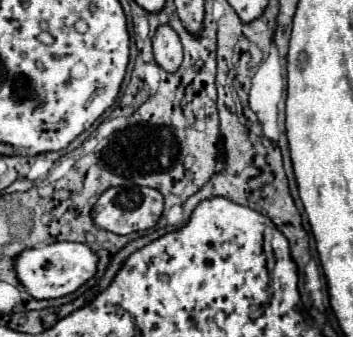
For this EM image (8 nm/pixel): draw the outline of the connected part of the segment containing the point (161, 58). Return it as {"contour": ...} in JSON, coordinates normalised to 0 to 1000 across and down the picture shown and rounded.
{"contour":[[[453,74],[436,104],[442,187],[470,211],[499,211],[516,187],[516,128],[482,74]]]}

